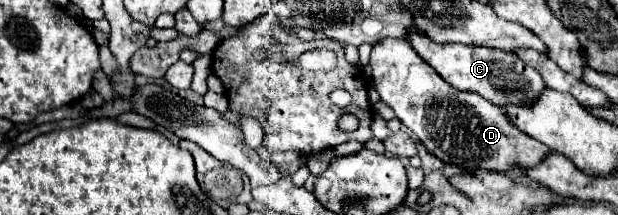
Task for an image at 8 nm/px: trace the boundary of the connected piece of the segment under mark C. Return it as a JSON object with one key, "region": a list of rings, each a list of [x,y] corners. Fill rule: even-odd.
{"region":[[[412,33],[410,43],[416,49],[416,53],[430,67],[434,67],[434,71],[446,83],[450,83],[452,87],[460,91],[478,93],[480,97],[492,101],[498,107],[506,107],[506,105],[530,107],[546,89],[546,83],[538,75],[538,71],[534,71],[516,55],[506,55],[504,51],[494,51],[490,47],[470,47],[470,45],[460,45],[460,43],[450,43],[442,47],[422,33]]]}

